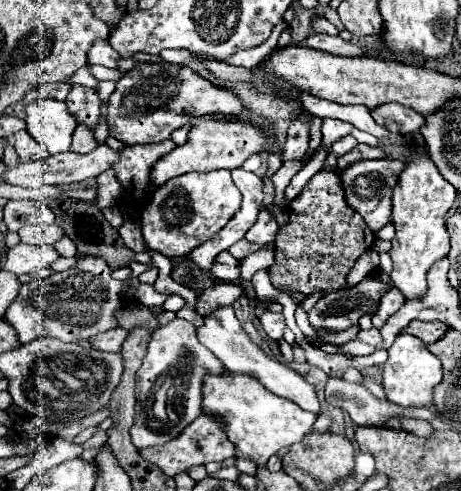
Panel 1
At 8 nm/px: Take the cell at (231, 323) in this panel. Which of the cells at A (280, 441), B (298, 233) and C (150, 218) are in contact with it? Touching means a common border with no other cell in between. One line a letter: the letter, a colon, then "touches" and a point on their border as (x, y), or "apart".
A: touches (272, 392)
B: apart
C: apart

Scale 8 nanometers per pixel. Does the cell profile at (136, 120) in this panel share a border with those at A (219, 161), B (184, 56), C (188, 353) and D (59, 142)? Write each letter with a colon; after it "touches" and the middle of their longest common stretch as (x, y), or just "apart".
A: touches (226, 118)
B: touches (176, 63)
C: apart
D: apart

